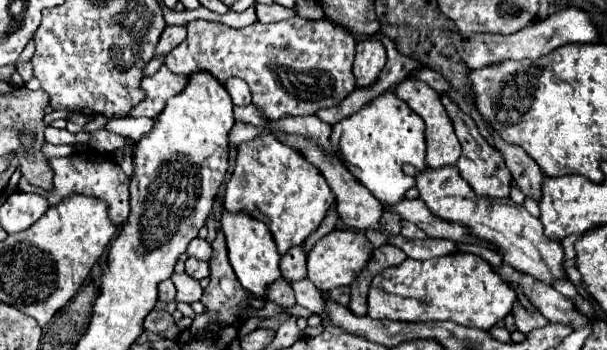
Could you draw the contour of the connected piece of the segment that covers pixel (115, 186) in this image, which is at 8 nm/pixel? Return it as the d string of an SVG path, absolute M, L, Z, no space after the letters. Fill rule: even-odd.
M86 149L86 151L74 153L74 155L68 155L68 157L50 159L50 167L54 171L54 181L52 181L54 189L52 191L38 189L38 187L30 185L24 177L20 179L18 189L24 191L24 193L40 193L40 195L44 195L48 199L50 205L60 203L66 195L72 195L72 193L80 193L80 195L86 195L86 197L96 197L96 199L102 199L102 201L106 201L110 205L108 215L110 215L110 219L112 219L114 225L122 225L128 219L128 213L130 213L128 183L130 183L130 179L124 175L124 171L120 169L120 165L112 163L110 155Z

